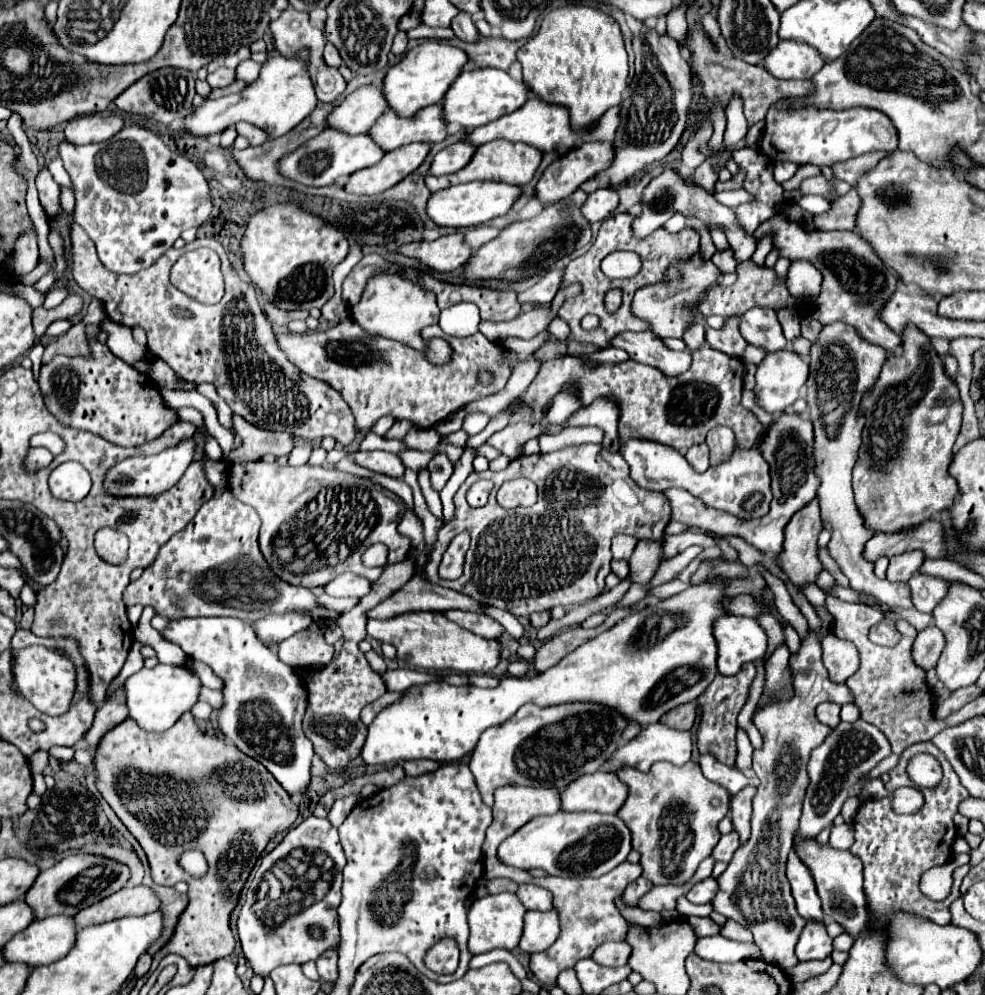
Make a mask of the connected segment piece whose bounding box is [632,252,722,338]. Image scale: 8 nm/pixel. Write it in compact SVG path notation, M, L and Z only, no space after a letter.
M694 254L682 262L672 262L670 270L666 270L666 278L662 282L642 286L636 290L632 300L634 316L648 322L648 330L652 334L658 334L658 338L682 338L686 328L692 324L694 310L698 310L698 302L702 302L702 296L708 294L708 290L718 284L718 278L722 272L714 266L712 260L704 260L702 254Z

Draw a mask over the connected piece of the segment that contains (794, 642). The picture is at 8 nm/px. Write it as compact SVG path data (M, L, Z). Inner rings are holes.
M789 624L784 625L784 634L790 654L792 655L796 653L800 647L800 637L795 629Z

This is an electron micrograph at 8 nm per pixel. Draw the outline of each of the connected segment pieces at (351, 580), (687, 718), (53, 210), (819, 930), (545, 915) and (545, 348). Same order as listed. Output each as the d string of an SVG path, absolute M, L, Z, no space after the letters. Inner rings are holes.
M344 572L340 576L336 576L332 582L326 584L326 592L330 596L354 596L354 598L362 598L366 594L370 594L372 590L372 582L356 576L352 572Z
M694 702L682 704L682 706L670 710L666 716L660 718L660 722L664 726L670 726L674 730L690 730L694 720L696 720L696 704Z
M40 172L36 178L36 188L40 194L40 202L48 216L56 216L60 212L60 186L54 182L54 178L48 172Z
M808 922L796 946L798 960L820 960L832 952L832 938L826 934L826 926L820 922Z
M554 910L526 912L520 948L528 954L542 952L546 950L546 946L554 944L554 938L558 938L558 932L560 932L558 914Z
M560 341L558 344L544 344L534 353L535 359L546 362L567 354L567 342Z

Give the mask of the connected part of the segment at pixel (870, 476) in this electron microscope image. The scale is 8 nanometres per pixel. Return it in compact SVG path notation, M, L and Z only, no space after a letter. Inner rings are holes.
M908 326L904 330L904 344L900 356L888 356L882 374L870 394L862 400L862 412L866 414L866 426L862 432L862 444L854 466L854 500L862 514L866 528L876 532L902 532L916 528L930 520L934 514L948 510L958 500L958 484L950 476L948 466L952 462L952 446L960 430L962 402L956 384L944 374L942 360L930 346L928 338Z

